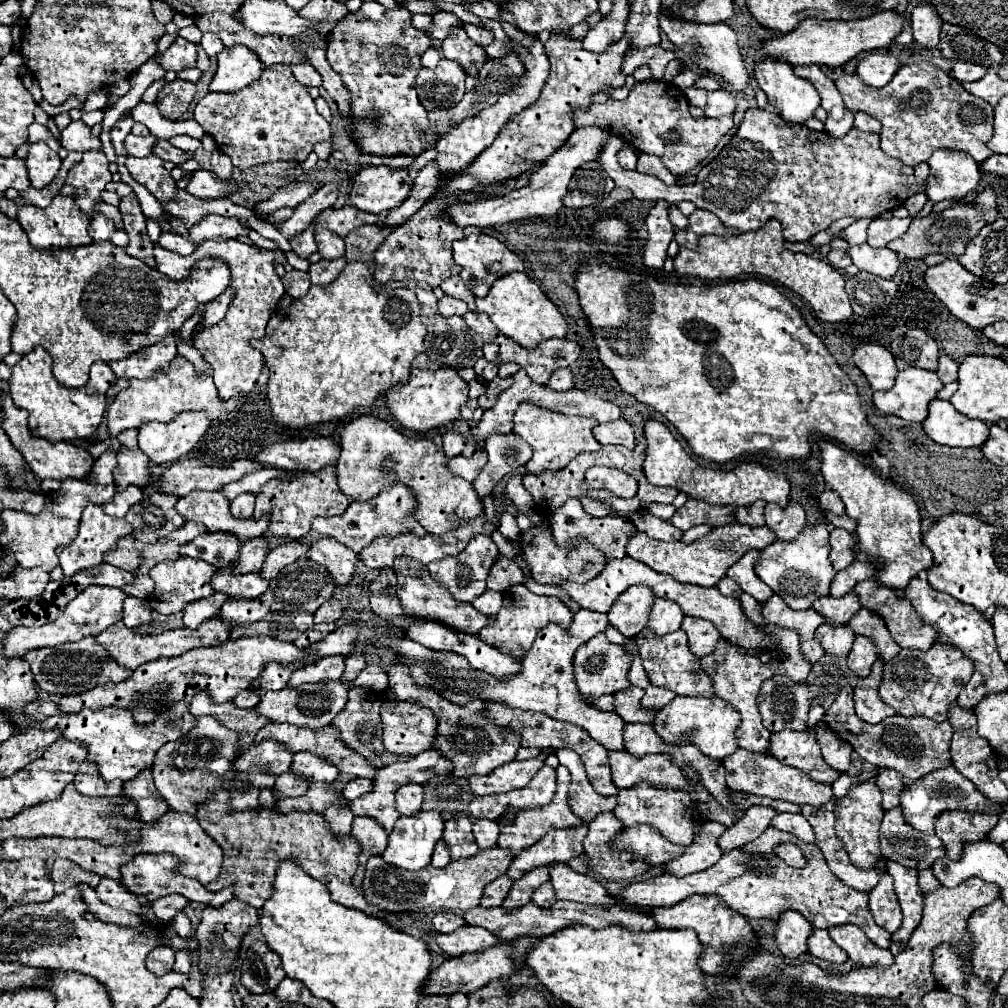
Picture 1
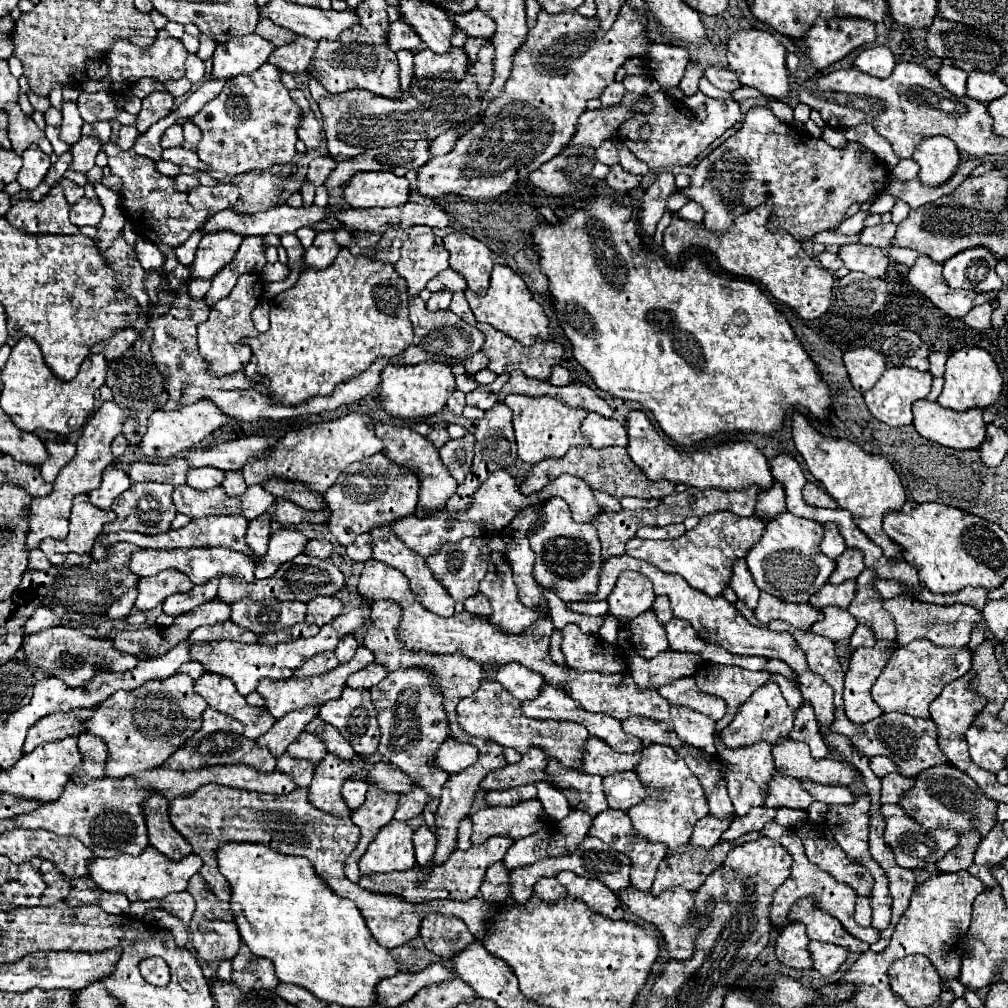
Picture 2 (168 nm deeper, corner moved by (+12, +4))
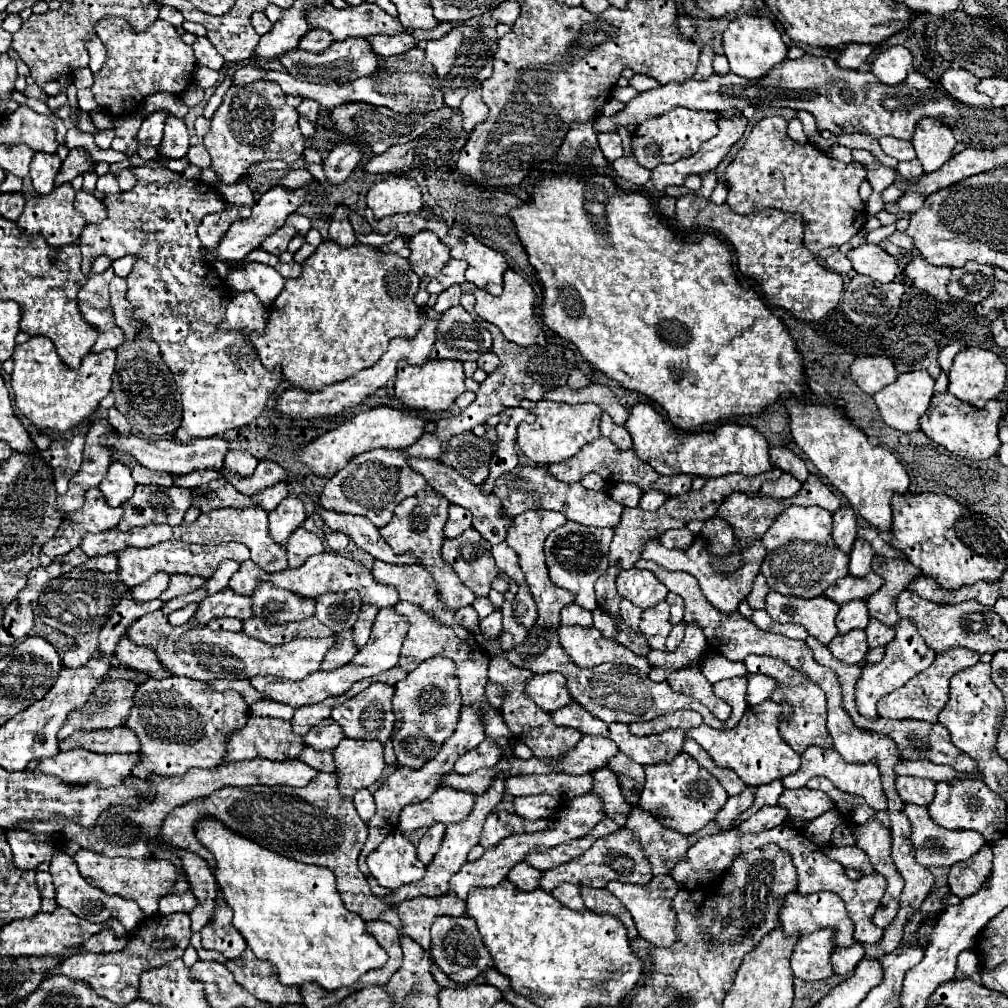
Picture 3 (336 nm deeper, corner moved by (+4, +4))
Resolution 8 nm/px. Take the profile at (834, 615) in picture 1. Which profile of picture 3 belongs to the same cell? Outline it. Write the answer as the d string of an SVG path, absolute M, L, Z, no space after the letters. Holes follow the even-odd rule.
M870 572L864 578L854 578L854 576L846 576L840 578L836 584L832 584L824 596L828 596L830 600L834 600L836 604L844 604L850 600L866 600L870 594L874 594L880 586L882 586L882 578L874 572Z

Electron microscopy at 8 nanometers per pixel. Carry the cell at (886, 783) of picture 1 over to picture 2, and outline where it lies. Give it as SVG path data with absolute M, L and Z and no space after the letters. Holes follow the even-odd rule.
M892 772L888 776L882 778L882 804L890 804L890 802L898 802L898 798L908 790L912 788L912 778L906 778L898 772Z

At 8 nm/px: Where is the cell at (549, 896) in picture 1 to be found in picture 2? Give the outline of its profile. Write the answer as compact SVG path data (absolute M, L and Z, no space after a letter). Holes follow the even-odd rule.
M540 878L536 884L534 884L534 894L536 898L540 898L542 902L556 902L560 898L566 896L566 890L564 886L558 884L556 878Z

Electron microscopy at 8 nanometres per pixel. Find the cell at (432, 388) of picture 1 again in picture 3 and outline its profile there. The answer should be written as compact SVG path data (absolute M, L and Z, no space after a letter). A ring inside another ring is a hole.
M428 360L420 366L412 364L398 364L396 372L396 398L416 410L446 410L454 404L454 400L466 390L464 386L464 370L460 360Z

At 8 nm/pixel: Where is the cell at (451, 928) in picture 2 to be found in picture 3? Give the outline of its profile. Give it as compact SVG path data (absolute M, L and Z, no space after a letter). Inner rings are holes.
M440 916L434 920L432 924L432 946L430 946L432 958L436 962L436 966L452 980L452 982L472 982L476 980L480 974L484 974L488 968L492 968L492 958L486 950L486 946L482 944L482 938L478 934L478 928L474 924L472 918L462 916L462 918L454 918L454 916Z

